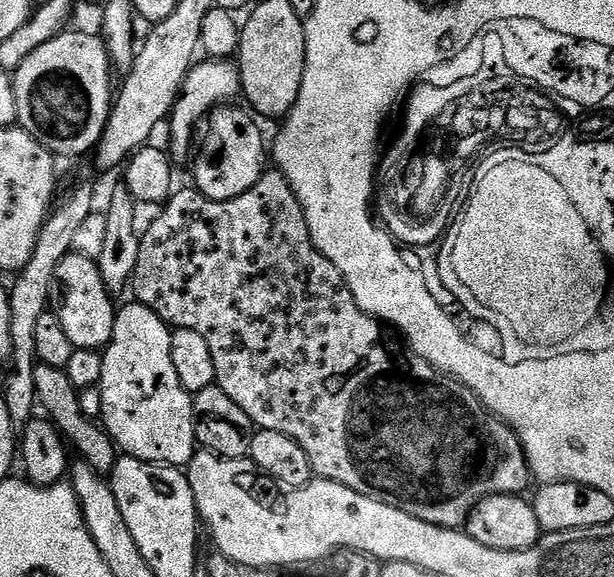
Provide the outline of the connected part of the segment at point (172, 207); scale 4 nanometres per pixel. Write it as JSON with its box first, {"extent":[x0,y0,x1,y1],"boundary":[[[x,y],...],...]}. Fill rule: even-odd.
{"extent":[130,171,534,529],"boundary":[[[266,171],[260,176],[258,183],[254,183],[254,187],[250,187],[250,191],[225,201],[209,201],[207,197],[203,197],[194,187],[180,190],[177,188],[168,200],[163,203],[160,210],[162,210],[161,213],[149,223],[148,230],[143,230],[140,239],[140,250],[138,251],[138,263],[132,272],[130,293],[136,296],[133,298],[139,304],[150,307],[150,311],[154,311],[154,315],[161,317],[173,330],[198,331],[198,335],[202,335],[202,339],[206,339],[206,343],[210,346],[210,355],[214,358],[216,384],[222,387],[222,391],[226,391],[226,395],[230,395],[230,399],[234,399],[234,403],[238,403],[238,407],[242,407],[242,411],[246,411],[246,415],[250,415],[252,424],[257,430],[278,431],[278,435],[286,435],[290,439],[294,439],[294,443],[298,443],[298,447],[302,447],[302,451],[306,451],[306,459],[310,459],[310,467],[313,474],[319,480],[342,483],[342,487],[350,487],[350,491],[358,491],[358,495],[366,495],[370,499],[386,503],[390,507],[398,507],[398,511],[406,511],[406,515],[414,515],[414,519],[422,519],[426,523],[434,523],[443,529],[460,529],[467,526],[468,516],[471,515],[473,507],[478,503],[482,503],[486,498],[497,497],[498,495],[520,495],[525,492],[523,489],[528,484],[533,484],[534,478],[528,469],[528,460],[524,454],[524,448],[518,439],[518,435],[511,427],[504,424],[500,418],[491,416],[488,410],[480,404],[479,399],[461,381],[455,381],[453,377],[441,376],[434,366],[426,363],[426,359],[422,359],[414,350],[408,348],[407,344],[395,332],[389,331],[375,317],[371,317],[362,307],[358,307],[358,303],[354,299],[346,279],[338,271],[338,267],[334,267],[334,263],[330,263],[330,259],[326,259],[326,255],[322,255],[316,250],[316,244],[313,243],[312,236],[308,230],[302,203],[298,203],[290,183],[281,173],[278,171]]]}

